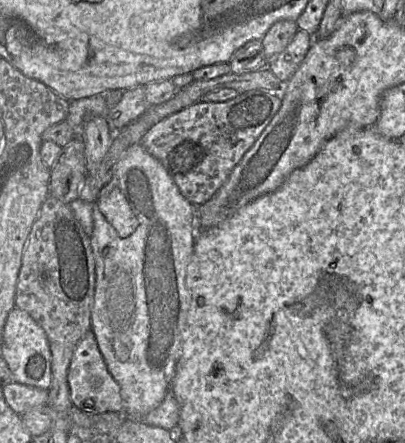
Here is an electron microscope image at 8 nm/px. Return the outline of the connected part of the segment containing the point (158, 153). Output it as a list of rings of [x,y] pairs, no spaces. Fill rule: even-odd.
[[[254,89],[224,102],[197,101],[152,126],[139,142],[167,169],[194,206],[209,200],[259,138],[282,104],[281,92]]]

